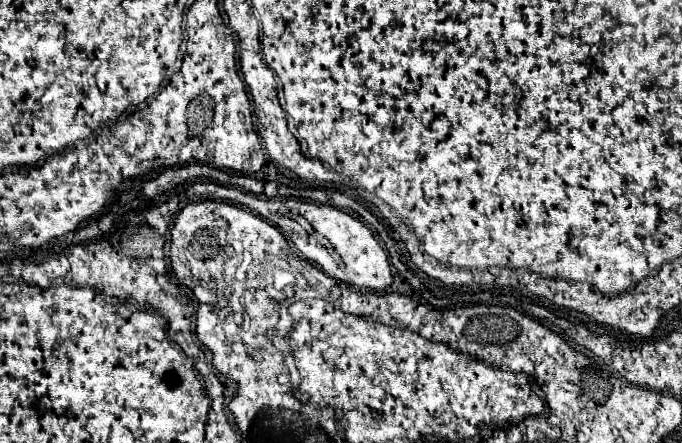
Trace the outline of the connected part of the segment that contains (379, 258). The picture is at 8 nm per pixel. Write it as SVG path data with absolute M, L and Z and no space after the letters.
M253 198L249 202L249 210L277 226L309 262L323 268L331 278L355 286L357 290L375 292L393 282L385 250L371 230L351 214L327 204L307 204L293 198Z

